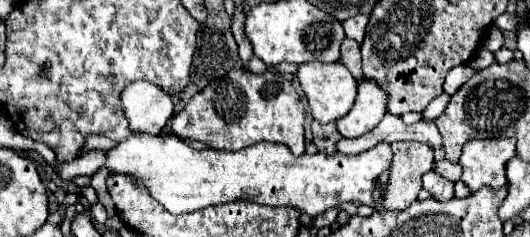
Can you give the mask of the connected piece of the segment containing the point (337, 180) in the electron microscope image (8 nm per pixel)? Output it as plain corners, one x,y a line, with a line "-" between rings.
165,130
161,134
143,134
143,132
131,132
123,142
119,142
115,148
105,152
105,168
111,174
121,174
127,178
133,178
137,184
145,186
149,194
163,204
173,214
193,212
203,206
211,204
223,204
231,200
251,200
259,204
271,204
271,206
293,206
309,216
315,216
327,208
333,208
339,202
359,202
365,206
371,206
377,210
373,202
373,182
377,176
391,166
391,146
387,142
379,142
371,150
365,150
355,156
345,154
303,154
295,158
287,146
273,144
273,142
255,142
239,152
227,152
227,150
193,150
185,142
181,142
177,136
167,134

